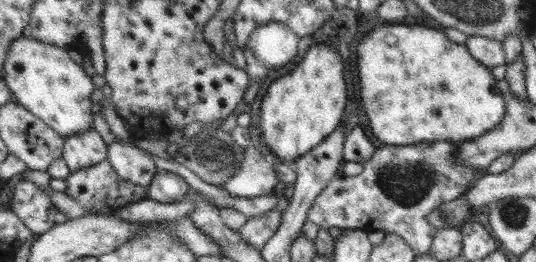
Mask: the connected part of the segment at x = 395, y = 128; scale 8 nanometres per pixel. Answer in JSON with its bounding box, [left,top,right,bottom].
[358,22,505,146]

